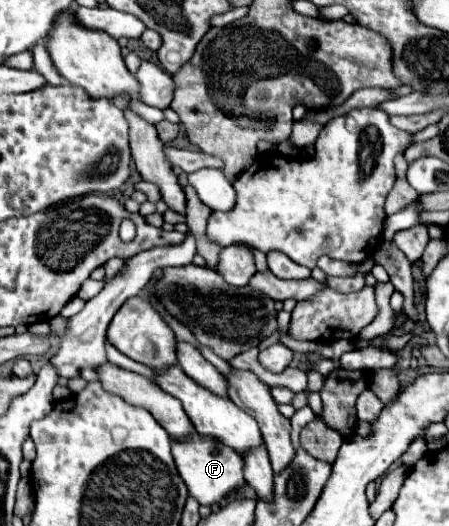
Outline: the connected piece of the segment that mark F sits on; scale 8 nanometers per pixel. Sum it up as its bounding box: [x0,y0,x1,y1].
[173,433,245,507]

